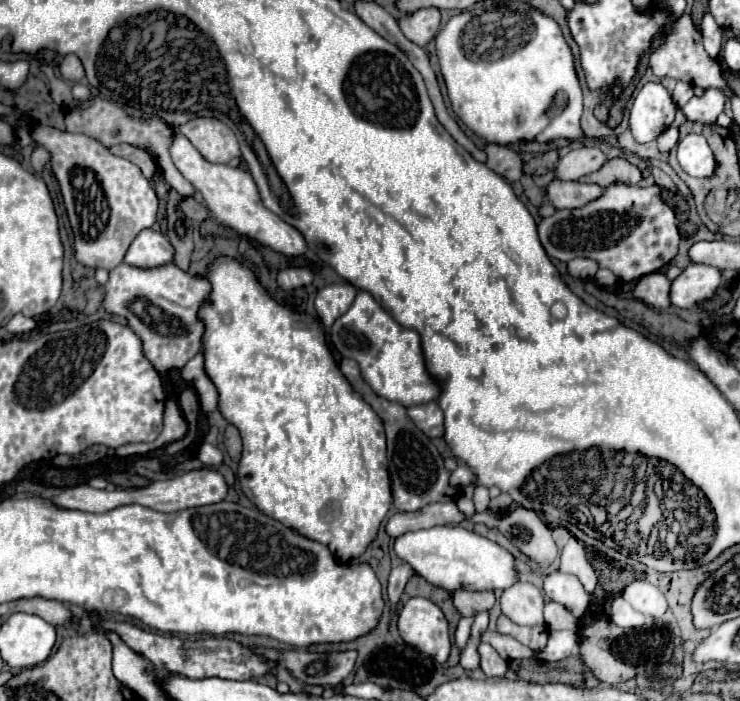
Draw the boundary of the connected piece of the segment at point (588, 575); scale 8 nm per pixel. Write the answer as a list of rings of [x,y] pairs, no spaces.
[[[573,536],[567,540],[565,548],[561,550],[561,568],[559,570],[567,572],[567,574],[575,574],[581,580],[581,584],[585,586],[587,592],[595,592],[597,582],[599,582],[597,574],[587,560],[583,542],[579,542]]]

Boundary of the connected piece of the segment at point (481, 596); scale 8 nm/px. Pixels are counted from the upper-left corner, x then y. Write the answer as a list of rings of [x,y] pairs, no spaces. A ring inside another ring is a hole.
[[[453,592],[453,604],[461,616],[475,616],[479,612],[487,612],[495,604],[493,592]]]

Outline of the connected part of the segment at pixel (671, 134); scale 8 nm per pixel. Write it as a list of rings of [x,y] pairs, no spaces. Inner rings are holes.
[[[667,128],[659,138],[657,138],[657,144],[659,144],[659,150],[661,152],[669,152],[675,144],[677,144],[677,138],[679,138],[679,130],[677,128]]]

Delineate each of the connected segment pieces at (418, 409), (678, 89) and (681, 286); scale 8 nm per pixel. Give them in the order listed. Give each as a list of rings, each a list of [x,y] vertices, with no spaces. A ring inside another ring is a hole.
[[[435,400],[429,404],[411,406],[407,412],[409,412],[409,418],[417,424],[417,428],[421,428],[421,432],[425,432],[429,438],[443,438],[445,418],[443,418],[443,410]]]
[[[675,86],[675,90],[673,90],[673,100],[679,108],[683,108],[691,100],[691,96],[693,96],[691,86]]]
[[[691,264],[671,284],[671,306],[689,310],[711,298],[721,284],[721,270],[707,264]]]

